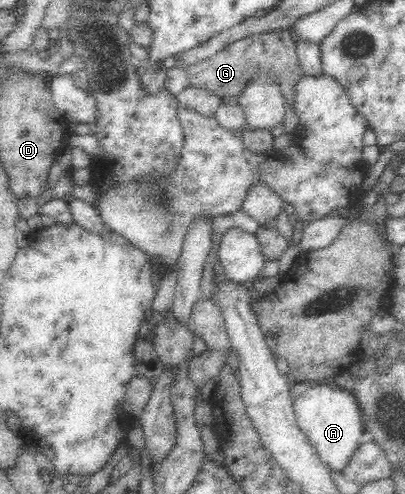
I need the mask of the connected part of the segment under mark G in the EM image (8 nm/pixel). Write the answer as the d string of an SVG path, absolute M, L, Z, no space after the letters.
M283 28L238 39L234 43L226 45L224 49L216 51L214 55L185 65L184 68L192 86L211 91L221 98L225 96L236 98L240 95L242 87L246 85L246 79L250 75L254 75L254 71L267 69L281 84L285 99L293 104L294 85L298 81L298 75L303 73L303 67L294 51L294 41L290 36L290 30Z

